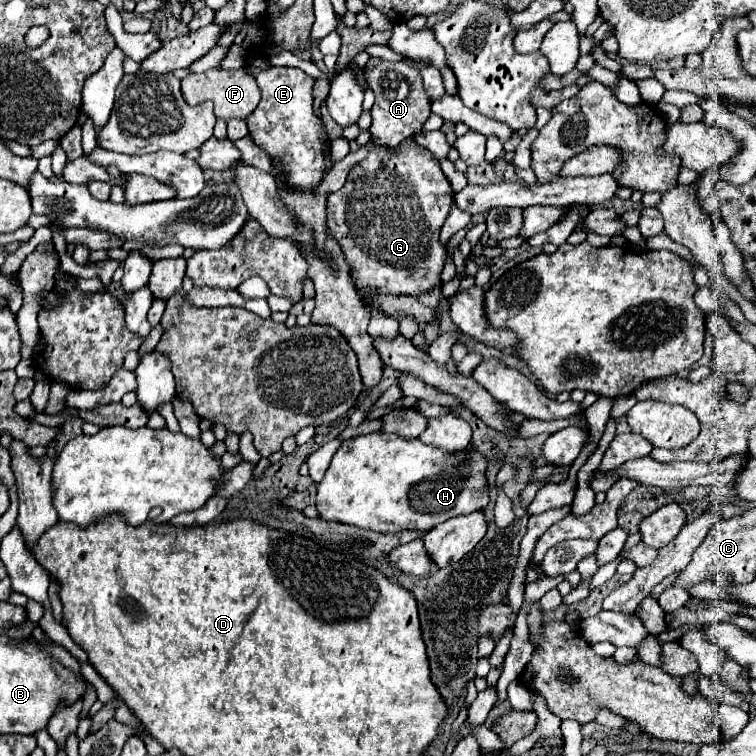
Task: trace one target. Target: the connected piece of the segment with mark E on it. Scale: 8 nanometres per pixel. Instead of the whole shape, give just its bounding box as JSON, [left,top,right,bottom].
[246,67,326,189]

